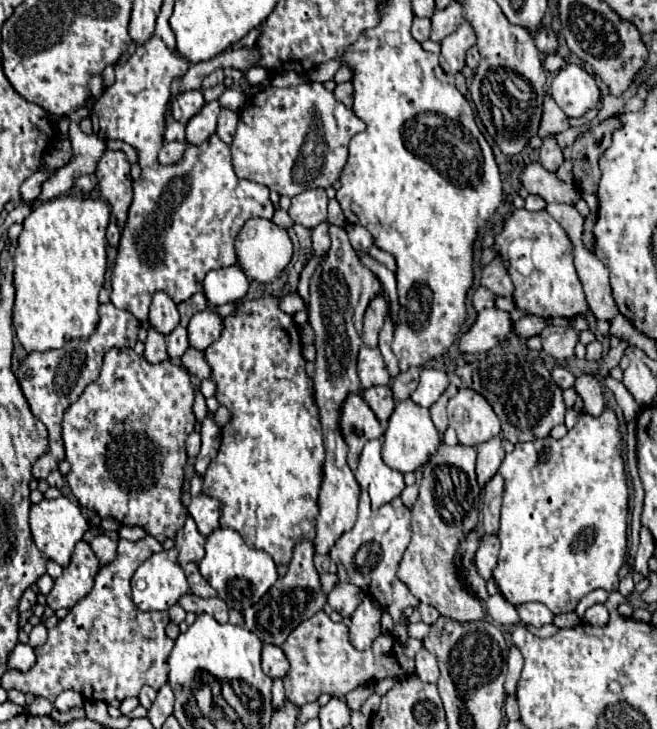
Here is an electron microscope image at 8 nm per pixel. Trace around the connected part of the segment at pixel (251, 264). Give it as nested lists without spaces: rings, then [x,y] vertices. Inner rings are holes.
[[[248,219],[242,231],[236,237],[236,257],[238,257],[238,267],[246,273],[248,279],[254,279],[258,283],[270,283],[274,281],[290,263],[292,259],[292,241],[286,233],[286,229],[278,227],[276,223],[268,219]]]

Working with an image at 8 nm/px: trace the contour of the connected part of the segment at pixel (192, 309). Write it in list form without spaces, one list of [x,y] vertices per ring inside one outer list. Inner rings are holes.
[[[188,299],[188,301],[182,301],[182,303],[178,305],[178,311],[180,311],[180,317],[182,317],[182,325],[186,327],[188,321],[190,321],[190,317],[192,317],[198,309],[196,309],[196,305],[192,303],[192,299]]]

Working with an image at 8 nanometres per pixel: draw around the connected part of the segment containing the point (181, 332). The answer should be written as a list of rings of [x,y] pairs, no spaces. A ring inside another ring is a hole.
[[[176,327],[170,335],[166,335],[166,347],[168,347],[168,357],[170,359],[180,359],[184,351],[188,349],[188,337],[184,327]]]

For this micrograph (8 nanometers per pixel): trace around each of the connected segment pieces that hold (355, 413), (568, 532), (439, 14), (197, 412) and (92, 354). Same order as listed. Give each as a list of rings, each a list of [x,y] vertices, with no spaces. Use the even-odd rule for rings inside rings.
[[[350,395],[342,407],[340,417],[342,435],[348,443],[348,465],[354,471],[358,467],[358,457],[362,453],[362,447],[370,439],[378,439],[384,435],[376,415],[366,405],[366,401],[360,395]]]
[[[606,407],[598,417],[588,413],[580,415],[576,427],[562,439],[544,437],[540,441],[516,443],[514,451],[504,457],[500,475],[506,481],[498,531],[502,547],[492,575],[508,603],[518,607],[538,601],[554,615],[562,615],[574,611],[578,601],[594,589],[618,589],[618,571],[628,559],[628,483],[622,459],[620,421],[612,409]],[[544,445],[550,445],[552,457],[538,463],[538,449]]]
[[[452,1],[446,9],[440,9],[432,15],[432,41],[442,41],[450,33],[454,33],[462,23],[462,5],[458,1]]]
[[[200,391],[196,393],[196,399],[194,399],[194,407],[192,407],[192,411],[194,411],[194,417],[196,417],[198,423],[202,423],[202,421],[206,419],[206,415],[208,415],[208,409],[206,409],[206,403],[204,403],[204,395],[202,395]]]
[[[112,303],[100,305],[100,323],[94,335],[88,339],[70,339],[62,349],[48,349],[44,353],[28,353],[16,371],[16,379],[22,387],[22,393],[32,409],[32,413],[48,427],[50,433],[50,451],[36,461],[32,467],[34,479],[46,479],[52,469],[58,467],[58,463],[64,459],[64,441],[62,441],[62,417],[64,411],[80,397],[84,387],[92,383],[102,367],[102,357],[112,347],[134,347],[138,341],[138,329],[140,321],[132,317],[132,313],[124,309],[116,309]]]

